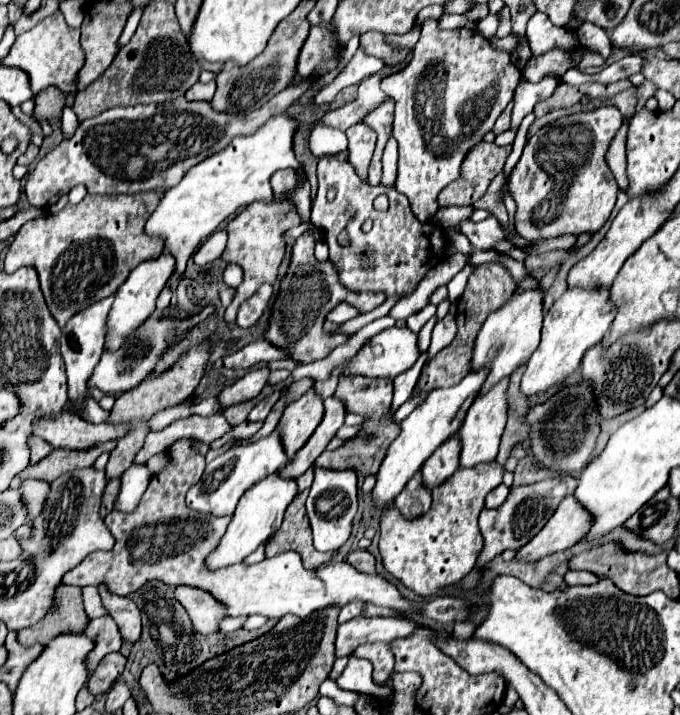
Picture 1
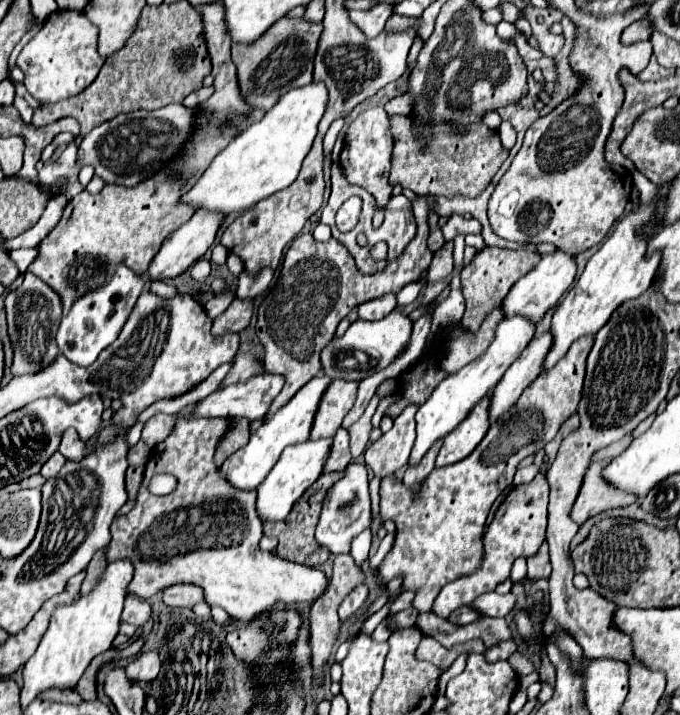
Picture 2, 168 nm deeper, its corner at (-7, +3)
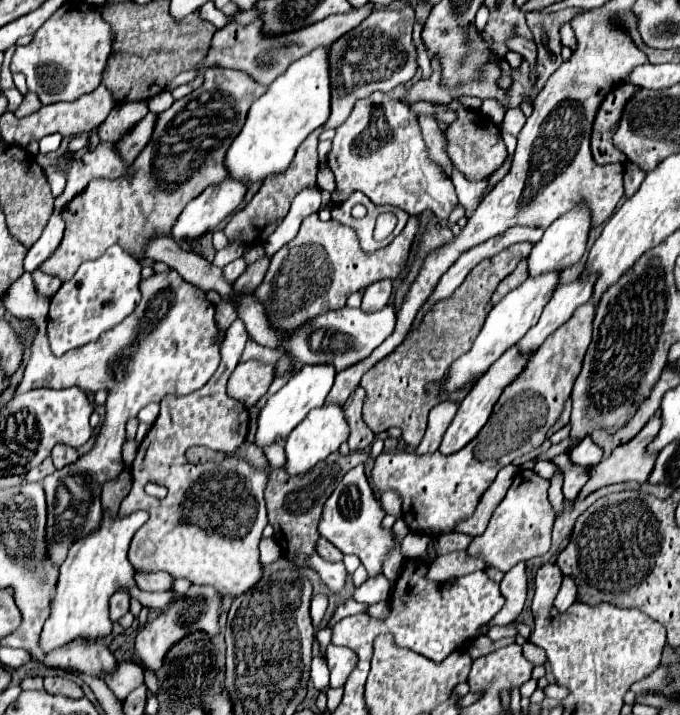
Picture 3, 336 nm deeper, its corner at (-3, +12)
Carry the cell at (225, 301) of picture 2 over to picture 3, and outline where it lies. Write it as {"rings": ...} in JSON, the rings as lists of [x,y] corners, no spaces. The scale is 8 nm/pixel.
{"rings":[[[238,258],[238,260],[230,262],[230,264],[224,268],[224,276],[226,276],[230,282],[234,282],[244,270],[246,270],[246,260],[244,260],[244,258]]]}

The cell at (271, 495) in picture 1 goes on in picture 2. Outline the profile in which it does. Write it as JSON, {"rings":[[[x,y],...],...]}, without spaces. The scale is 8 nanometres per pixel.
{"rings":[[[320,439],[320,441],[306,441],[302,445],[290,445],[284,449],[278,463],[270,469],[266,479],[256,487],[258,499],[256,499],[256,513],[262,523],[278,523],[284,521],[292,509],[292,505],[304,495],[304,491],[320,477],[322,465],[326,461],[326,453],[330,451],[332,439]]]}

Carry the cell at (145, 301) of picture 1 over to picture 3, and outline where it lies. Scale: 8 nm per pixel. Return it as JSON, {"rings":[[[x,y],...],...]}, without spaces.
{"rings":[[[230,180],[206,188],[202,196],[194,198],[172,228],[176,240],[192,240],[208,230],[214,230],[226,216],[230,216],[244,200],[248,186],[242,180]]]}

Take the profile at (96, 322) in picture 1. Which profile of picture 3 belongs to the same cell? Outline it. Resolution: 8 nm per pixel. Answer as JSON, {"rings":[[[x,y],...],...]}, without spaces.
{"rings":[[[110,246],[98,260],[84,262],[50,300],[48,338],[54,354],[66,354],[100,338],[102,332],[120,324],[140,300],[140,262],[120,246]]]}

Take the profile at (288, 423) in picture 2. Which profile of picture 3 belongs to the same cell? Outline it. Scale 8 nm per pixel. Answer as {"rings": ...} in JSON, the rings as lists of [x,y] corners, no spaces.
{"rings":[[[306,364],[298,368],[298,372],[288,380],[288,384],[282,386],[276,394],[272,394],[266,406],[262,408],[258,418],[256,446],[264,448],[268,444],[274,444],[278,438],[286,438],[308,416],[312,408],[322,406],[334,384],[334,374],[336,374],[334,364]]]}

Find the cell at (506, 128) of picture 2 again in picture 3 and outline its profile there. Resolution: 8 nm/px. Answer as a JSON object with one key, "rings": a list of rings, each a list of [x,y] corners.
{"rings":[[[508,108],[504,116],[504,124],[501,131],[510,132],[512,136],[518,136],[526,122],[526,116],[520,108]]]}

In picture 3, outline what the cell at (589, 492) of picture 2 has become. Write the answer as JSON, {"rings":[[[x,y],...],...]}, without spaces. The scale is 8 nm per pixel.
{"rings":[[[656,412],[654,418],[640,430],[640,434],[634,436],[634,440],[630,440],[624,446],[618,446],[610,458],[606,458],[604,462],[592,468],[592,478],[584,484],[578,500],[586,498],[590,492],[608,484],[626,482],[626,480],[646,482],[658,456],[658,454],[650,454],[646,448],[658,436],[660,426],[662,426],[662,418],[660,412]]]}

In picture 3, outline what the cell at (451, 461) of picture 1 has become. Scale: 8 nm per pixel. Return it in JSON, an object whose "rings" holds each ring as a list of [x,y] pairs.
{"rings":[[[516,344],[514,348],[506,350],[506,352],[490,366],[490,372],[486,372],[486,376],[482,376],[482,380],[478,380],[478,384],[474,384],[474,388],[470,390],[470,394],[462,400],[462,404],[460,404],[460,408],[458,408],[458,414],[456,414],[456,418],[452,420],[450,428],[446,430],[446,434],[444,434],[444,438],[442,438],[442,444],[440,444],[440,448],[438,448],[442,454],[448,456],[448,454],[454,454],[454,452],[462,450],[462,448],[482,430],[482,426],[488,422],[488,418],[490,418],[490,414],[492,414],[492,408],[494,408],[496,400],[500,398],[500,394],[504,392],[504,388],[506,388],[510,382],[514,382],[516,376],[526,368],[528,360],[530,360],[530,356],[528,356],[528,354],[522,354],[520,348],[518,348],[518,344]]]}

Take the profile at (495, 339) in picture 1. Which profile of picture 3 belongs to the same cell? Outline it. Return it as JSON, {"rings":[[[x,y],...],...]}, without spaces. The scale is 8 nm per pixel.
{"rings":[[[586,202],[576,204],[570,212],[566,212],[564,216],[560,216],[556,222],[552,222],[544,236],[540,238],[538,244],[534,244],[530,256],[528,256],[528,270],[530,276],[538,276],[542,272],[550,272],[550,270],[558,270],[558,268],[568,268],[570,264],[578,262],[584,254],[586,248],[586,240],[588,240],[588,232],[590,232],[590,208],[586,206]]]}

